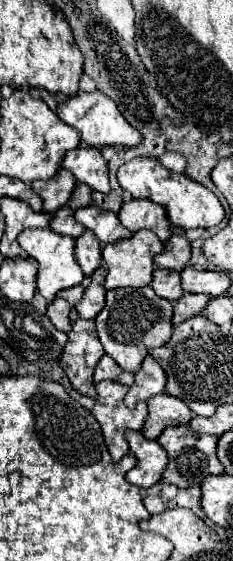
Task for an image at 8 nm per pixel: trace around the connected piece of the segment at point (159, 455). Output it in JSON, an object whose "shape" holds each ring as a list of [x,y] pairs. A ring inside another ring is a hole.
{"shape":[[[126,431],[126,439],[130,443],[130,451],[138,459],[138,465],[128,471],[126,481],[142,489],[156,485],[168,465],[168,453],[156,441],[144,439],[140,431]]]}

